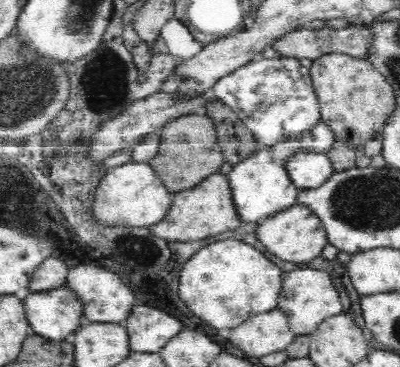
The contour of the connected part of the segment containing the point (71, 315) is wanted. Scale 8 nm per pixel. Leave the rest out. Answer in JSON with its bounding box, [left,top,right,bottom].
[23,284,85,340]

